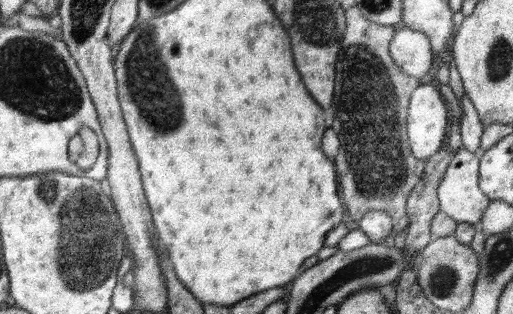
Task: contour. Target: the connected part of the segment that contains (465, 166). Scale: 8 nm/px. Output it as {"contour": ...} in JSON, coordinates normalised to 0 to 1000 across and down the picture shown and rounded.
{"contour":[[[904,468],[889,484],[877,525],[869,535],[865,570],[854,589],[852,624],[858,672],[865,675],[873,694],[881,694],[891,713],[908,707],[920,720],[936,717],[936,701],[947,659],[955,650],[955,634],[947,627],[932,592],[934,497],[912,484]]]}

